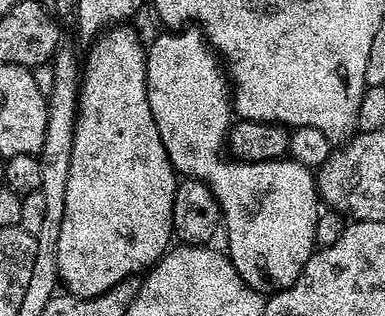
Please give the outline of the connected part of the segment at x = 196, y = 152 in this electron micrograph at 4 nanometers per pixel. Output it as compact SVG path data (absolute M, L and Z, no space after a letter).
M172 29L160 35L146 47L146 77L148 100L162 137L172 168L181 176L200 179L208 184L220 203L223 234L228 234L228 259L238 269L238 277L247 287L261 293L275 293L290 286L302 273L316 243L316 218L320 215L322 200L316 190L316 176L309 168L292 158L242 163L226 154L228 128L234 122L230 83L222 70L221 60L212 50L204 32L199 29Z

